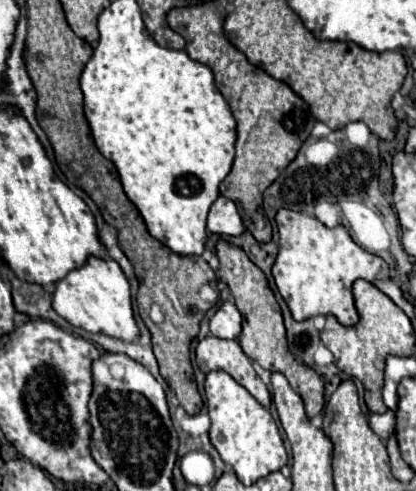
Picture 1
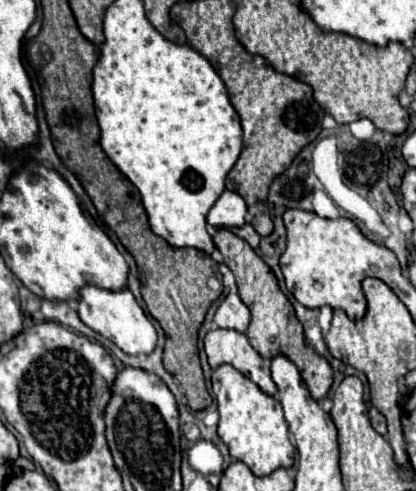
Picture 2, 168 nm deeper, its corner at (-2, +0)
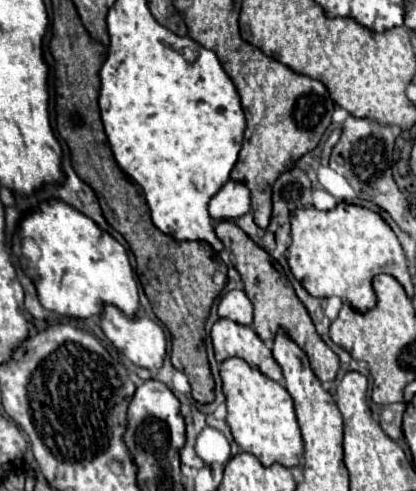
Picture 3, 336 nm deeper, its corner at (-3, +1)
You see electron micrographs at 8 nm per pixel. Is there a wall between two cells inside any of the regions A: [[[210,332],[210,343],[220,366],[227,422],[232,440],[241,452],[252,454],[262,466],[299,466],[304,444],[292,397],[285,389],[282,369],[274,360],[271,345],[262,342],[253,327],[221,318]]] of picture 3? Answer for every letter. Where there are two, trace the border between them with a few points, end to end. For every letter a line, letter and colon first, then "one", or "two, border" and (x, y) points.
A: two, border (220, 363), (228, 357), (241, 357), (267, 377), (283, 386)

